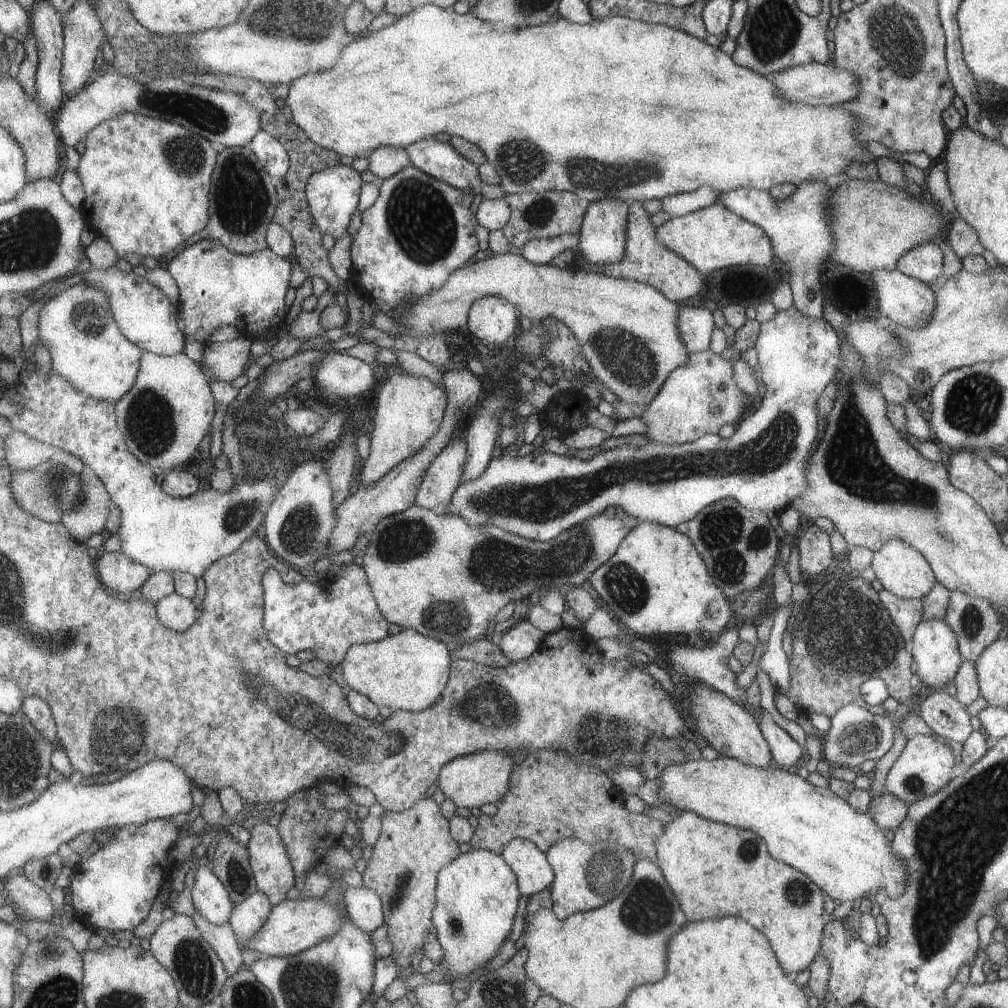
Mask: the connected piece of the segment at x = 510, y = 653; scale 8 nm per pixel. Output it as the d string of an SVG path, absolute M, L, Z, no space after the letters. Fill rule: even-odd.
M523 618L505 633L498 646L509 661L519 661L528 658L543 638L543 632L533 627L527 618Z

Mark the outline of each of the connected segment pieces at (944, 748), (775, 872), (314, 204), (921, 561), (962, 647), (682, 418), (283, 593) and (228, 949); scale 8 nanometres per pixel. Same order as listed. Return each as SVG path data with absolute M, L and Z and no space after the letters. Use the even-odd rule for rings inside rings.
M919 734L913 736L889 768L885 776L885 792L905 804L916 803L927 796L932 796L950 782L949 770L954 766L954 755L946 744L942 744L936 738Z
M683 811L665 824L664 835L656 840L655 846L655 864L659 866L676 900L681 900L680 908L685 908L685 916L689 916L689 920L735 917L739 914L739 918L749 920L753 928L761 928L785 974L799 973L815 960L823 928L821 892L804 873L774 860L764 841L755 833Z
M340 164L318 171L308 178L305 188L308 212L322 235L331 236L334 241L344 235L347 222L357 206L359 186L361 186L359 174L350 166Z
M895 538L887 540L881 544L881 548L877 548L872 553L870 567L883 589L895 594L898 598L920 600L921 596L928 595L933 589L933 584L937 583L935 574L923 554L913 549L911 545Z
M951 590L945 617L942 619L952 632L956 634L956 641L959 642L959 652L968 662L974 663L979 654L992 644L1000 635L1004 634L1003 622L995 608L991 608L991 602L987 598L969 596L961 590Z
M708 349L689 353L688 361L669 374L654 400L639 416L647 427L641 435L655 444L687 444L705 434L717 434L723 424L735 426L749 413L749 408L753 410L755 407L749 400L749 394L735 384L732 371L731 361Z
M358 561L343 564L341 578L321 577L321 584L312 581L308 574L304 580L293 585L284 584L277 572L271 571L264 576L265 592L263 593L263 618L261 628L267 640L281 650L285 655L295 655L297 652L310 650L315 653L315 659L329 663L332 668L339 665L345 652L352 646L362 643L378 642L388 636L387 622L377 610L373 594L369 590L367 578Z
M193 914L193 920L203 934L204 940L208 942L216 956L220 958L227 976L232 976L240 970L242 965L241 946L236 942L237 938L234 936L233 930L229 924L215 925L207 922L201 914Z

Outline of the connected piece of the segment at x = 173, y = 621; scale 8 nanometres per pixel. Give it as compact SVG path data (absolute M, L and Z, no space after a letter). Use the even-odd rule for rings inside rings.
M178 593L163 598L159 603L158 616L161 622L175 632L185 632L197 621L199 604L196 600L189 600Z

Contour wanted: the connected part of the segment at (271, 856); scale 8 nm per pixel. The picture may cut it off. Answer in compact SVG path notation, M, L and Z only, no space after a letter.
M263 818L263 823L256 825L250 832L249 842L245 846L251 862L252 874L256 880L256 890L267 896L271 907L285 900L285 893L294 887L295 870L292 869L291 858L280 840L280 834L275 827L270 826Z

